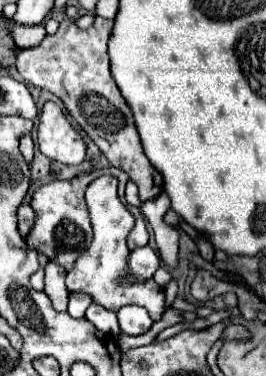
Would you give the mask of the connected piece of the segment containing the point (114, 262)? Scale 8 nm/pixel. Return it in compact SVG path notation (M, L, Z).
M100 176L90 182L86 188L86 206L90 214L90 222L94 228L94 240L78 256L74 268L66 276L66 286L70 292L90 294L94 302L102 304L108 310L120 310L126 304L136 304L148 310L152 320L158 320L164 312L164 290L156 286L156 282L144 282L144 286L112 286L112 278L124 270L124 262L128 262L128 246L126 236L134 226L134 216L118 198L118 180L114 176Z

